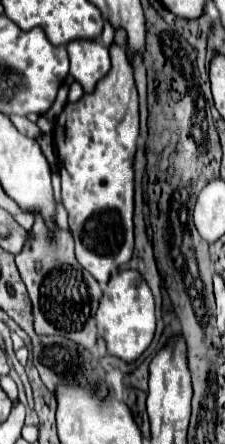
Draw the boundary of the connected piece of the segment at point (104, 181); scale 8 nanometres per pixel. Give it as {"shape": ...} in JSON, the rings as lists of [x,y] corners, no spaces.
{"shape":[[[121,46],[109,48],[111,70],[97,82],[95,90],[83,94],[75,104],[67,104],[55,120],[55,146],[61,174],[61,200],[69,214],[69,228],[75,238],[77,262],[105,286],[113,268],[121,268],[133,254],[133,154],[139,136],[139,102],[133,70]]]}

